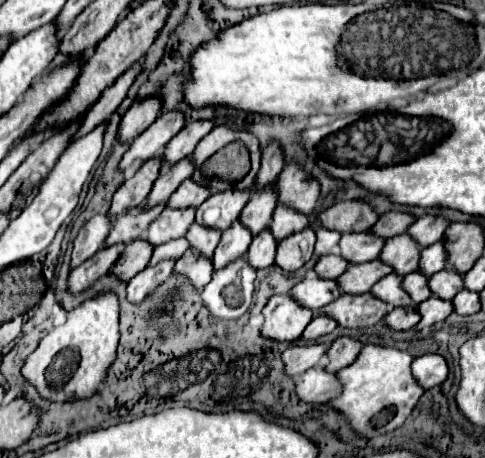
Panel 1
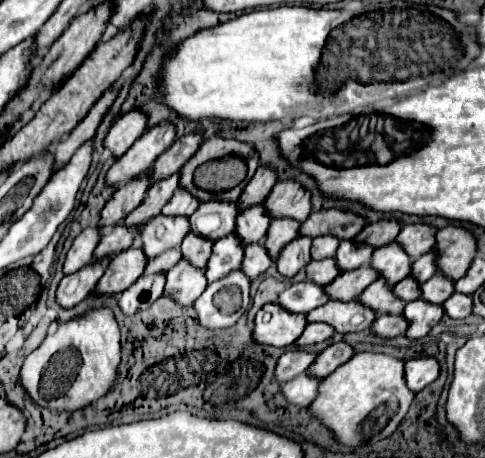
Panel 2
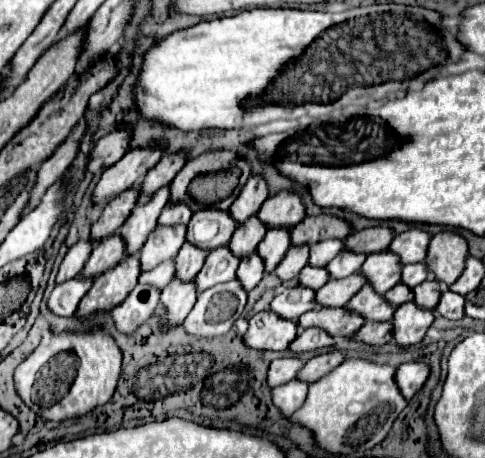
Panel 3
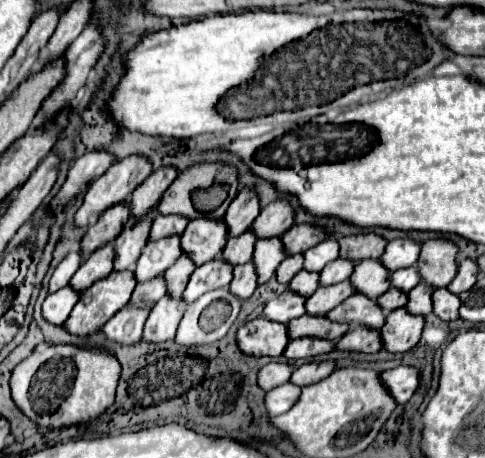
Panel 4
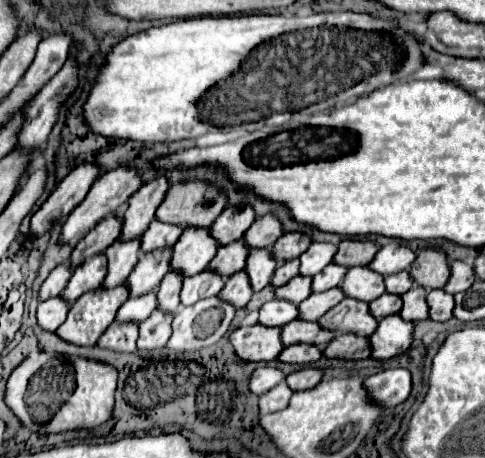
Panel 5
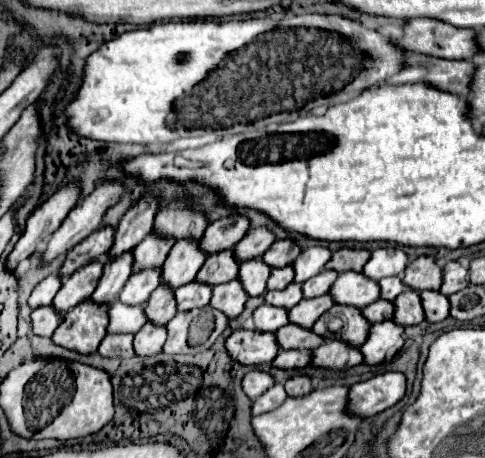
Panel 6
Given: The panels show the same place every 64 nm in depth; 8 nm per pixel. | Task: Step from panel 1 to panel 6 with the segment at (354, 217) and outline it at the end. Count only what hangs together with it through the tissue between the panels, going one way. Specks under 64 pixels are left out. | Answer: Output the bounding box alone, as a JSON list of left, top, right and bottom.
[262,238,302,268]

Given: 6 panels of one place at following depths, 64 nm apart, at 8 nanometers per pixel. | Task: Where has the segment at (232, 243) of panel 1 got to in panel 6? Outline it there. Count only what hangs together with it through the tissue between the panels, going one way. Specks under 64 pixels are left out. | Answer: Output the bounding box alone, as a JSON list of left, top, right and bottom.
[176,280,212,310]

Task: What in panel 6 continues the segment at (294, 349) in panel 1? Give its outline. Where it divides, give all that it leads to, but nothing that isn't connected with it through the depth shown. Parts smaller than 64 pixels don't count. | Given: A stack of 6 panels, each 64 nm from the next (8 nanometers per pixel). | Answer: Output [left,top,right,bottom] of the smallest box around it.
[242,370,274,400]

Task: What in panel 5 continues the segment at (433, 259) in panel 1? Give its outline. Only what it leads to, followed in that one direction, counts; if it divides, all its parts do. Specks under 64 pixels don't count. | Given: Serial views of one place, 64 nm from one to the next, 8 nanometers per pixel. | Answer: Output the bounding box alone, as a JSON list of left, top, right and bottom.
[384,270,414,294]

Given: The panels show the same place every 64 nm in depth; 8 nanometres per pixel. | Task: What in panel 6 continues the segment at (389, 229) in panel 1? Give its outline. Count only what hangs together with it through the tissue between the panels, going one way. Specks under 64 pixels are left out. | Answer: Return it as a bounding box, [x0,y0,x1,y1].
[326,248,370,272]

